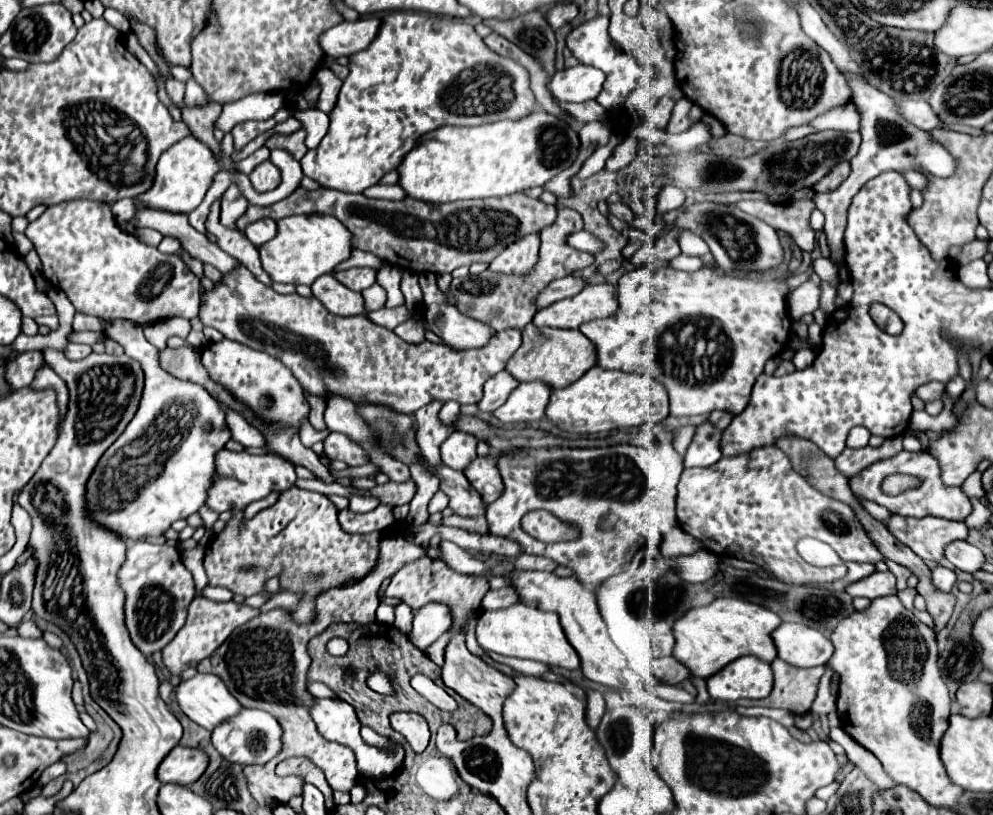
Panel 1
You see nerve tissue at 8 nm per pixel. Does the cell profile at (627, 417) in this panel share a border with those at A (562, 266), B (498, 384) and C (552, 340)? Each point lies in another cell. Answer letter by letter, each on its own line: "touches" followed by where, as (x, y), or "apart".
A: apart
B: apart
C: touches (576, 380)

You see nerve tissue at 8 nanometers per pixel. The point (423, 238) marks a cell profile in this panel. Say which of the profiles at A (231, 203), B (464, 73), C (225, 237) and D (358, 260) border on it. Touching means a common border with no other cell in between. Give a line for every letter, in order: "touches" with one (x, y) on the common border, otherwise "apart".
A: touches (240, 216)
B: touches (339, 190)
C: touches (239, 231)
D: touches (370, 252)

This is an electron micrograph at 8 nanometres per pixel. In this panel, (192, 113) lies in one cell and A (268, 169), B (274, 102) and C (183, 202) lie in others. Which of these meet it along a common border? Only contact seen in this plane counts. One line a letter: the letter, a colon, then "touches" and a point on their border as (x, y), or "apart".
A: apart
B: touches (217, 117)
C: touches (205, 144)

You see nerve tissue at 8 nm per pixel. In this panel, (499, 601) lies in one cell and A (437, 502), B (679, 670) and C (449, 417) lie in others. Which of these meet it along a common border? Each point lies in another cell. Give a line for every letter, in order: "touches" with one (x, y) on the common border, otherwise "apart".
A: apart
B: apart
C: apart

